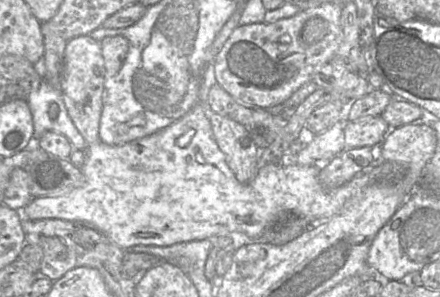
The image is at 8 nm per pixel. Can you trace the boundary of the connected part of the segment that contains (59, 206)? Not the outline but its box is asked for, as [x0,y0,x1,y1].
[16,35,407,250]

